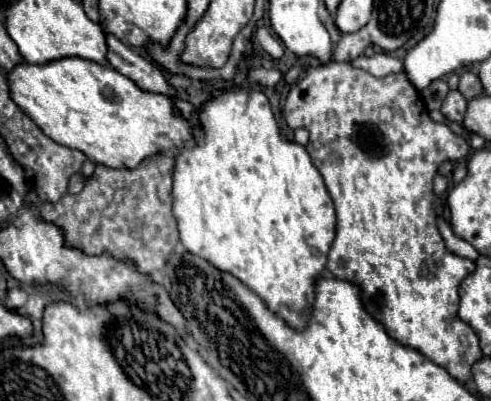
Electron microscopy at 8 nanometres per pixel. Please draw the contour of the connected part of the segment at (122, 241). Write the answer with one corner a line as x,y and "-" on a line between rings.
157,155
143,161
137,169
111,169
97,165
77,195
63,195
57,203
41,203
39,213
45,221
65,231
69,245
99,255
109,251
119,259
133,259
141,273
165,269
169,255
179,243
177,221
171,213
171,179
173,159

